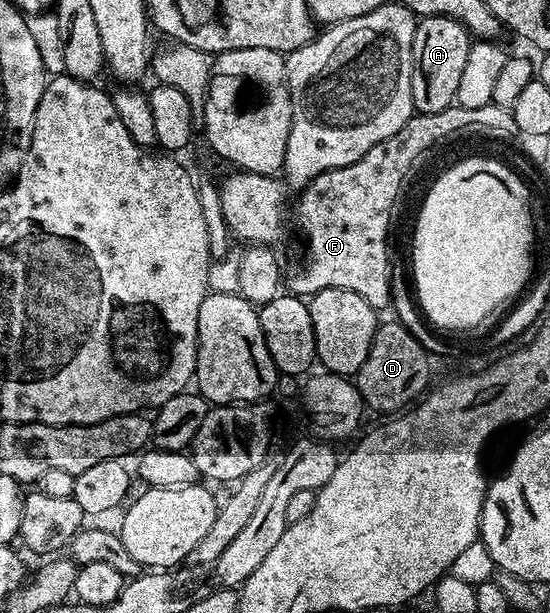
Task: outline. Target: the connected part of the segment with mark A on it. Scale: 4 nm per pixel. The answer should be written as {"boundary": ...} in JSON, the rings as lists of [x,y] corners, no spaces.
{"boundary":[[[446,16],[421,17],[416,23],[412,49],[412,109],[429,114],[442,112],[456,101],[458,79],[466,65],[466,52],[470,52],[473,39],[458,20]]]}

